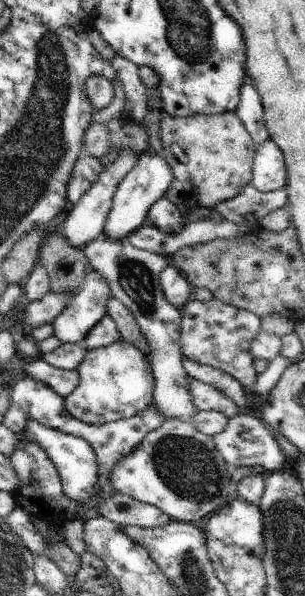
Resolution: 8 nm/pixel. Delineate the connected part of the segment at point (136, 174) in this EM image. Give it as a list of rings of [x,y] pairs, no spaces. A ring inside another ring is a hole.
[[[148,151],[141,153],[136,165],[122,178],[113,195],[112,207],[108,212],[106,223],[101,234],[110,241],[121,241],[135,229],[146,223],[148,212],[157,199],[163,197],[169,185],[175,183],[174,174],[163,154],[150,155]]]

